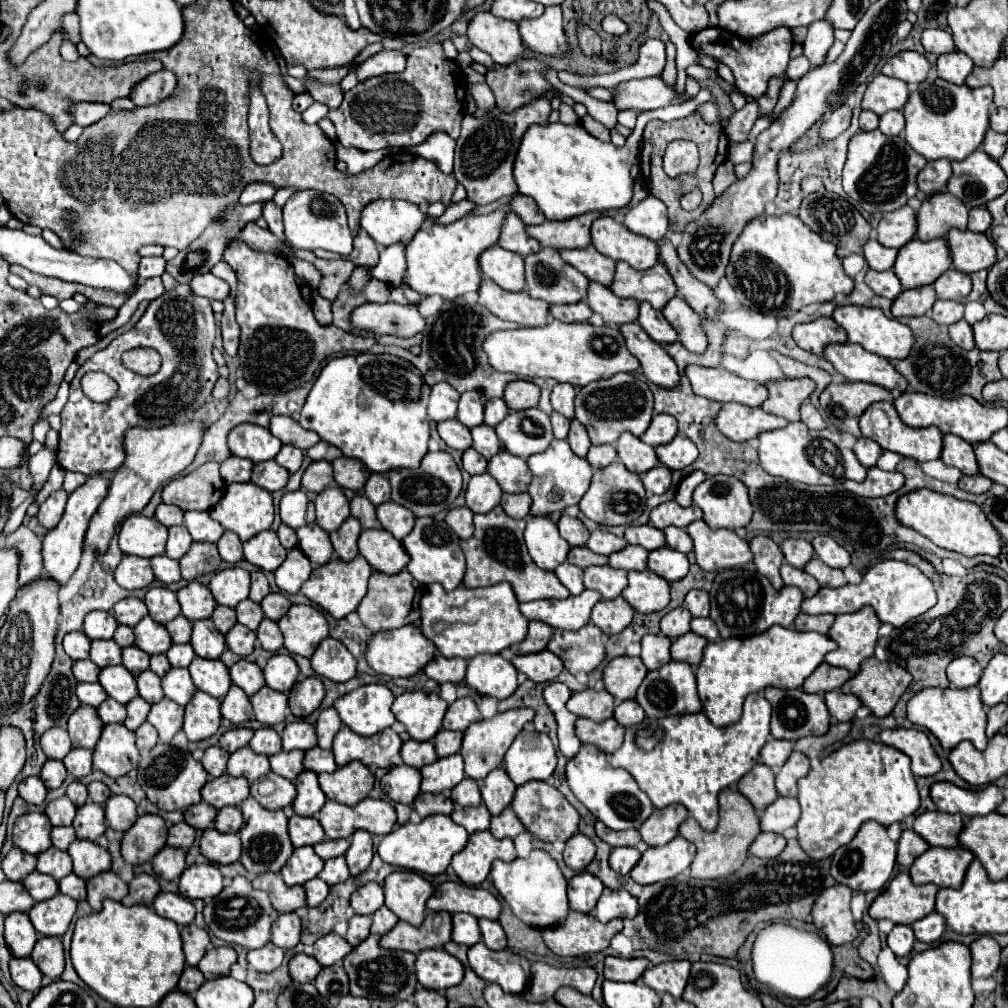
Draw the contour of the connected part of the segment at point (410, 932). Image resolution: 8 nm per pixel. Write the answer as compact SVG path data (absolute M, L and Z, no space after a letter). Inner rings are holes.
M446 911L428 913L420 927L406 921L398 921L396 927L382 935L380 945L384 949L402 949L410 953L420 953L424 949L440 949L452 939L452 915ZM438 921L438 925L436 925Z

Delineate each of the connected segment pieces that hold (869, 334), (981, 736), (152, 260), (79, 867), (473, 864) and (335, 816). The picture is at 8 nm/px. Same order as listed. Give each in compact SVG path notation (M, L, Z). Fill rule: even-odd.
M854 305L838 307L834 311L832 319L846 331L850 343L858 343L866 351L876 353L876 355L880 355L884 359L890 359L890 361L894 361L894 359L906 359L910 355L912 345L914 345L912 331L906 325L902 325L900 321L896 321L896 319L888 319L880 309L854 307Z
M976 685L968 689L922 689L908 701L906 709L908 719L914 725L926 727L932 735L936 735L946 753L954 749L960 741L970 741L978 751L984 751L984 747L988 745L988 737L984 733L986 711L980 701L980 689Z
M142 257L140 259L140 269L138 269L138 277L140 277L140 283L146 281L148 277L156 277L156 275L162 275L164 273L164 257Z
M76 839L70 847L68 853L74 861L74 873L82 879L90 879L98 873L104 873L110 869L110 853L108 849L100 847L94 841L80 841Z
M478 831L470 835L466 847L452 857L450 865L466 885L480 885L488 877L492 861L496 859L516 859L512 839L496 839L490 831Z
M366 797L356 805L344 805L328 799L318 813L318 821L328 839L348 839L358 829L372 835L386 835L396 825L397 815L392 803L382 799Z

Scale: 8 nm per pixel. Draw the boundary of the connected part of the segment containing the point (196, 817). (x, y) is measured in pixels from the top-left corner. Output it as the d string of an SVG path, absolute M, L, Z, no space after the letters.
M204 801L184 811L184 821L194 829L208 829L214 823L214 819L216 819L216 809Z

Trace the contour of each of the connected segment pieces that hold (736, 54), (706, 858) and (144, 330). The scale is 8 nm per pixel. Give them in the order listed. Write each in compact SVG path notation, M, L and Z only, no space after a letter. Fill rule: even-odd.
M780 27L776 31L770 31L768 35L760 35L756 39L756 43L744 43L744 39L722 31L722 29L704 29L696 35L692 35L692 47L702 53L702 55L710 55L716 61L728 65L736 77L736 87L746 93L752 95L754 99L762 97L768 89L768 81L778 77L782 81L788 81L786 77L786 67L790 61L790 49L792 49L792 35L788 31L788 27Z
M724 789L720 791L718 799L720 799L720 823L714 829L714 833L706 833L702 827L698 827L694 817L688 817L678 829L684 839L692 841L698 847L698 853L690 865L690 875L698 879L718 879L738 871L744 859L748 857L748 847L760 833L758 813L742 793L738 793L736 789Z
M176 285L150 301L140 321L128 333L116 337L106 349L88 359L70 383L70 397L60 413L62 429L56 455L58 465L64 471L76 471L82 475L112 473L124 463L122 439L128 427L164 427L168 423L192 419L194 411L208 401L218 379L218 367L212 359L214 335L216 323L210 299L194 295L188 285ZM136 347L152 347L160 353L162 369L156 375L142 377L120 363L122 353ZM90 371L102 371L118 383L118 391L110 401L94 403L84 395L80 379Z

